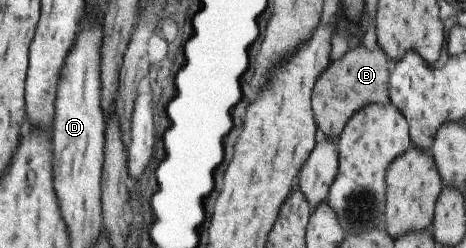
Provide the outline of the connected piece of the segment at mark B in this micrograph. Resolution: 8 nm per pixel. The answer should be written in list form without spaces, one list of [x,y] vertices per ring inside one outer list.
[[[376,45],[374,50],[367,50],[364,46],[353,47],[337,61],[333,62],[315,82],[313,96],[311,96],[311,108],[315,126],[319,132],[323,132],[326,139],[335,143],[336,138],[349,120],[349,117],[359,109],[367,105],[387,105],[388,76],[391,71],[391,63],[386,54]]]

